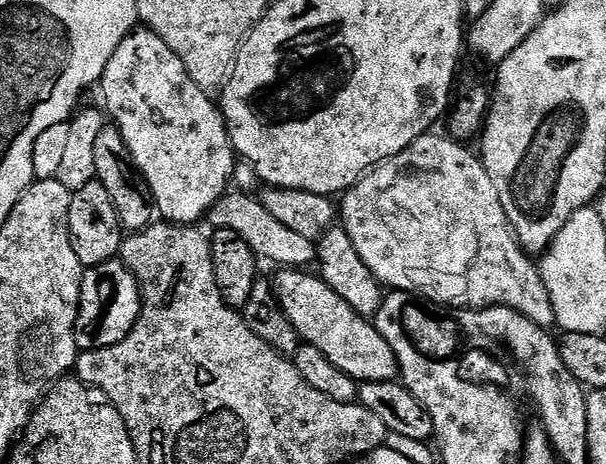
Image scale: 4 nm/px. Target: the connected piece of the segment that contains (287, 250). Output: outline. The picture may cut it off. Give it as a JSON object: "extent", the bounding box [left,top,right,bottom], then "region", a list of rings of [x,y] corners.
{"extent":[207,191,312,267],"region":[[[232,191],[221,194],[213,203],[207,212],[207,220],[214,224],[215,228],[232,230],[240,235],[245,242],[252,247],[255,256],[261,260],[268,259],[282,264],[282,267],[294,267],[298,257],[311,254],[312,245],[306,241],[301,234],[302,231],[297,228],[290,228],[276,219],[266,207],[262,205],[259,198],[254,198],[240,191]]]}

